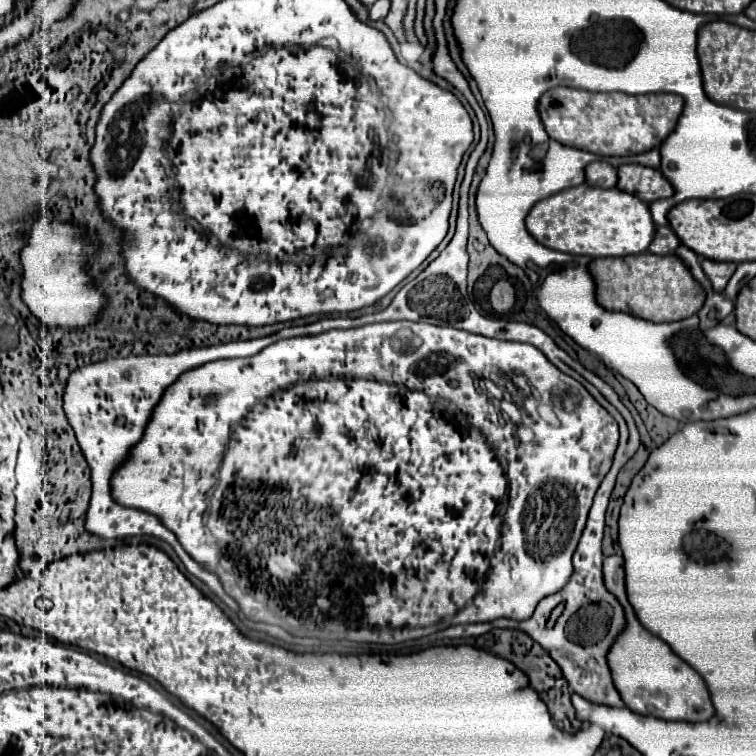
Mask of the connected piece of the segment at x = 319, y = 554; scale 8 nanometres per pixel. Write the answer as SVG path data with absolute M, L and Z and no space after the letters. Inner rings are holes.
M394 321L394 323L364 325L356 329L332 329L320 335L280 341L280 389L272 389L272 345L260 351L258 355L252 355L246 359L220 359L180 375L178 381L164 391L160 403L154 407L152 421L148 423L148 429L144 431L142 441L132 449L132 455L128 457L128 461L124 461L122 467L114 473L112 493L114 493L114 499L126 507L144 509L148 513L158 515L162 523L176 533L182 547L196 561L204 563L206 567L210 567L214 573L220 575L220 581L226 593L238 601L242 613L248 619L280 625L292 635L308 635L308 637L320 637L320 639L350 639L350 641L362 641L362 643L364 641L366 643L400 643L400 641L418 639L422 635L446 629L450 625L460 625L460 623L494 621L500 617L522 621L532 615L534 607L542 597L560 591L566 585L568 577L572 575L572 553L582 535L594 493L612 465L616 445L618 445L618 425L614 417L602 405L598 405L596 399L580 383L560 373L536 347L528 343L508 343L508 341L498 341L488 337L474 339L474 333L460 331L454 327ZM494 365L523 395L521 419L526 421L534 431L534 441L526 445L520 443L514 451L516 457L508 459L506 477L486 439L472 425L468 425L456 409L446 405L446 403L452 403L452 397L456 397L456 389L458 389L458 401L466 403L470 399L468 395L472 393L474 384L477 389L478 380L490 377L490 373L496 369ZM340 377L358 377L358 379L374 379L374 381L340 379ZM560 383L562 387L564 385L578 387L578 405L572 411L562 409L560 401L552 401L552 391ZM276 525L280 525L280 585L276 585L276 577L268 577L268 573L264 573L264 565L256 561L256 549L264 545L264 537L268 537L268 533L272 533Z

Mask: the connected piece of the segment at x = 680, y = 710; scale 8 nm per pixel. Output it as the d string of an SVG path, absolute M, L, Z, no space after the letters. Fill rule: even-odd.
M610 555L604 559L604 583L612 591L626 611L626 631L616 639L608 653L608 663L618 693L622 695L626 707L640 715L652 715L664 721L708 721L714 715L710 703L710 693L704 679L682 661L660 637L646 631L634 615L632 605L626 599L624 587L624 559L622 555ZM654 707L654 709L648 709Z

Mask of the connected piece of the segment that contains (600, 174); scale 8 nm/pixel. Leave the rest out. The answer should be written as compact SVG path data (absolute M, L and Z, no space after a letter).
M596 161L586 167L586 183L594 187L616 187L616 169L606 161Z

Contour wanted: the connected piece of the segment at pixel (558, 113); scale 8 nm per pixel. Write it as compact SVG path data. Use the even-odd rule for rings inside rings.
M554 87L540 97L538 113L546 133L570 147L596 155L636 155L660 147L674 131L684 109L684 99L672 93L624 95L624 93L590 93L570 87Z

